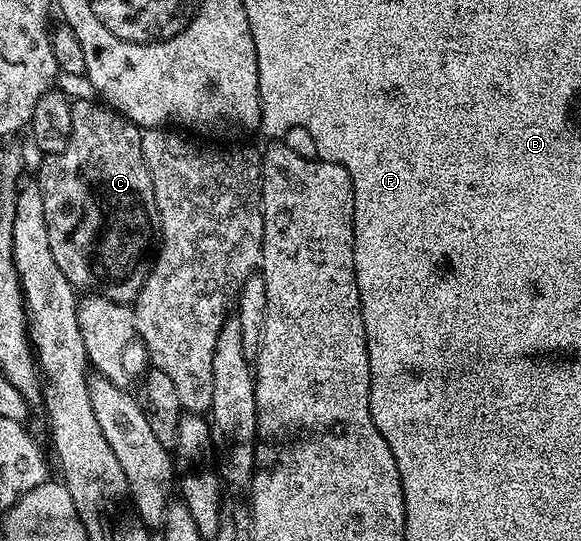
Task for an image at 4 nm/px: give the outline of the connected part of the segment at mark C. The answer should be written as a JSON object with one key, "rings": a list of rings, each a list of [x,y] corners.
{"rings":[[[99,100],[72,105],[72,137],[61,153],[50,153],[40,165],[38,184],[45,208],[50,249],[62,274],[77,291],[87,291],[106,300],[135,302],[158,249],[158,218],[154,186],[142,157],[141,126]]]}

